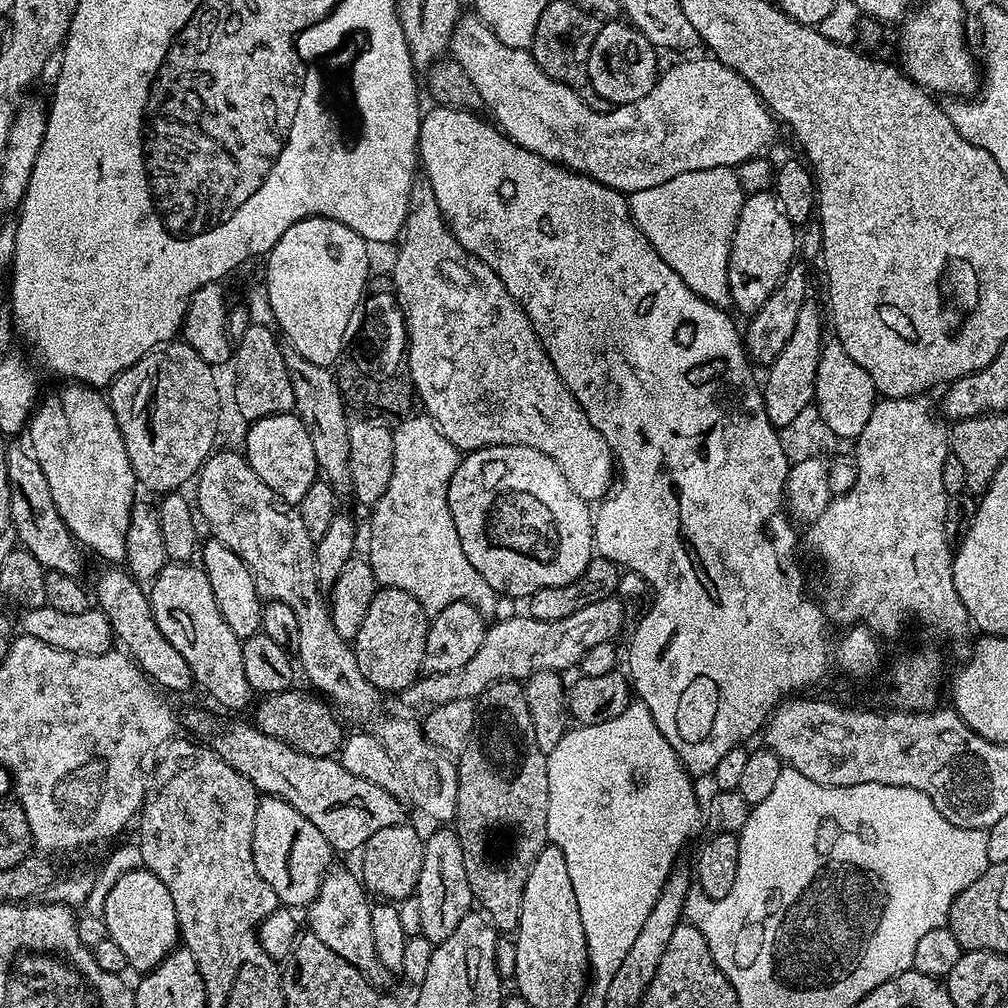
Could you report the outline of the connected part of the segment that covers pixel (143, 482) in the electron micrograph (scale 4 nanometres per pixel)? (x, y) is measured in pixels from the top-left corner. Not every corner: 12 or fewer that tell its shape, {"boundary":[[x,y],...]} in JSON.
{"boundary":[[153,348],[106,392],[141,489],[172,494],[216,444],[213,365]]}

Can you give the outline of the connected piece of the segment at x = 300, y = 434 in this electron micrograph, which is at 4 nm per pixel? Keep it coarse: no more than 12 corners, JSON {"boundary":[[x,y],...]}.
{"boundary":[[291,411],[247,425],[248,465],[288,504],[318,476]]}

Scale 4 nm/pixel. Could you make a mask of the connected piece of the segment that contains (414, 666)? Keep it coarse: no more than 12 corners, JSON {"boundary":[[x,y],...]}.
{"boundary":[[381,587],[354,639],[381,693],[419,680],[429,613]]}

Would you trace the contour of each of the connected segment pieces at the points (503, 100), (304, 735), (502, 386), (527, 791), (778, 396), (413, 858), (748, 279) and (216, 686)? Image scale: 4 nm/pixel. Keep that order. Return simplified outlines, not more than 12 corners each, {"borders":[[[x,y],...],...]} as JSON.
{"borders":[[[479,16],[450,56],[515,144],[631,194],[778,124],[721,60],[588,106]],[[308,692],[257,703],[255,727],[289,749],[332,758],[346,735]],[[415,185],[392,264],[415,399],[464,454],[614,457],[519,302]],[[523,683],[478,698],[456,764],[470,890],[500,934],[549,843]],[[802,306],[794,334],[762,380],[778,430],[816,394],[826,316]],[[408,822],[370,834],[358,872],[384,902],[415,893],[424,836]],[[771,191],[745,195],[732,304],[756,312],[784,280],[798,232]],[[169,562],[148,604],[224,708],[254,693],[203,567]]]}

